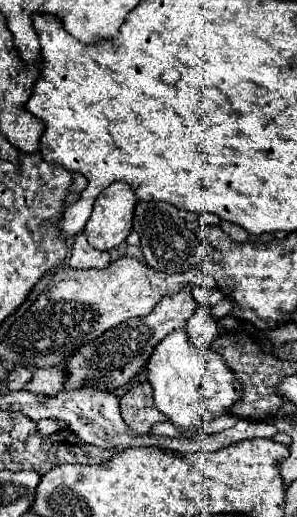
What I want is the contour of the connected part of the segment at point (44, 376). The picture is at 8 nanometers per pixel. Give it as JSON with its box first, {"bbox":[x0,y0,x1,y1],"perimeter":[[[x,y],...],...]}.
{"bbox":[23,368,63,396],"perimeter":[[[47,368],[47,370],[35,370],[33,378],[29,384],[25,384],[23,390],[27,392],[33,392],[33,394],[39,394],[39,396],[57,396],[61,392],[61,386],[63,386],[63,372],[59,368]]]}

